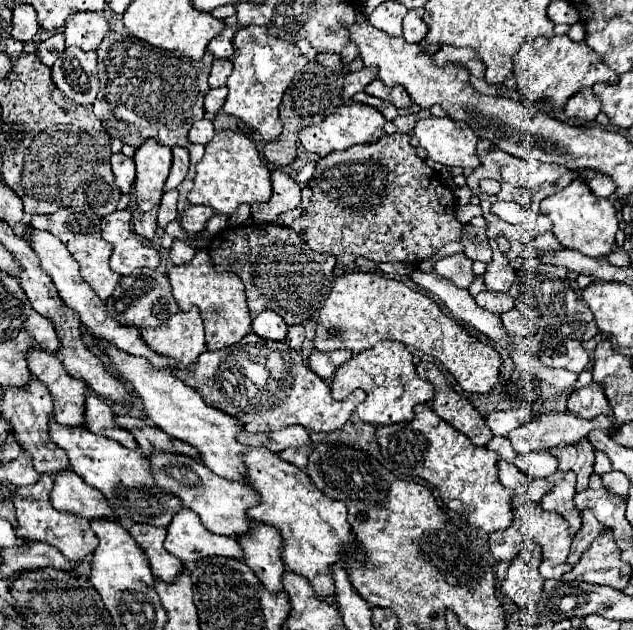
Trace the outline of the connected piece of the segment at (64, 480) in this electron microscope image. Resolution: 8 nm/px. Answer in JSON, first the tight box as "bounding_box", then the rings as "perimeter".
{"bounding_box":[50,468,114,518],"perimeter":[[[70,468],[54,472],[54,486],[50,492],[50,502],[62,512],[74,512],[82,518],[114,518],[112,508],[106,504],[106,498],[100,490],[90,488],[78,478]]]}

